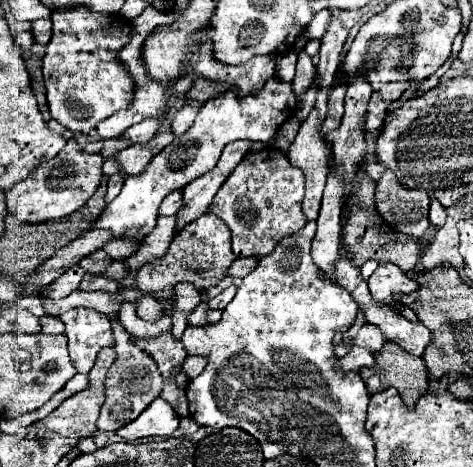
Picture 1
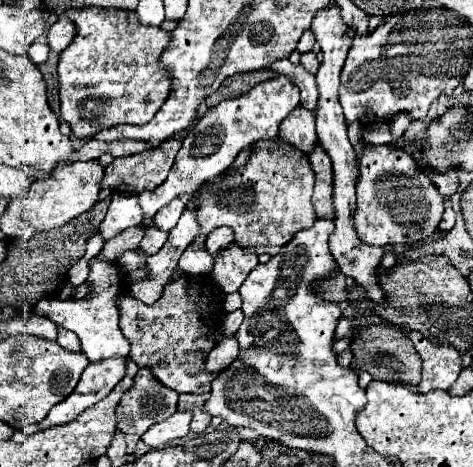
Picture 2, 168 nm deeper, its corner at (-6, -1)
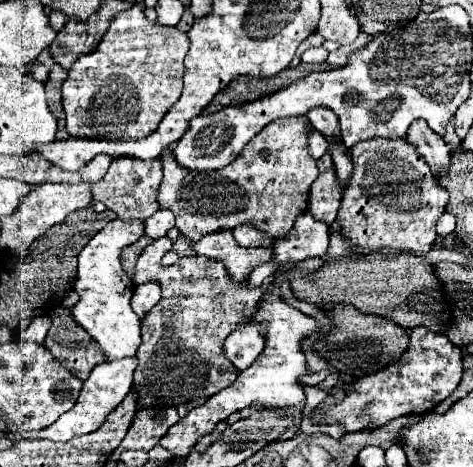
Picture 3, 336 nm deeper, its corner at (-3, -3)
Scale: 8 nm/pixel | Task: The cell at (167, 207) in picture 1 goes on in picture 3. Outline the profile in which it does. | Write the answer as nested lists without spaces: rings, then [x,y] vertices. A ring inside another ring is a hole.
[[[158,209],[152,217],[148,217],[144,221],[144,233],[150,237],[150,239],[158,239],[158,237],[164,237],[172,227],[174,227],[174,215],[172,211],[168,209]]]

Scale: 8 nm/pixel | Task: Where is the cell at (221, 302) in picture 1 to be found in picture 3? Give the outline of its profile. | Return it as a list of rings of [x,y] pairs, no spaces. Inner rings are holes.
[[[254,321],[236,327],[236,331],[228,335],[228,341],[224,341],[224,355],[234,363],[238,371],[250,367],[262,349],[264,337],[260,335],[260,329]]]

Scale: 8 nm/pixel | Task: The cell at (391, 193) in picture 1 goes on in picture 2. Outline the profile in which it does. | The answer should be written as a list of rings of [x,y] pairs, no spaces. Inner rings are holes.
[[[375,145],[375,147],[365,147],[361,157],[359,157],[359,181],[357,181],[357,209],[355,209],[355,229],[359,233],[359,239],[367,245],[411,245],[417,243],[419,239],[413,237],[429,237],[445,211],[445,199],[437,191],[437,187],[431,183],[425,169],[417,163],[413,155],[409,155],[403,149],[391,147],[391,145]]]

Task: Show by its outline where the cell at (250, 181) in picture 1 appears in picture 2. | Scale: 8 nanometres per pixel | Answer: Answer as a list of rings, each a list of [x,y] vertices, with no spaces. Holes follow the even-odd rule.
[[[279,137],[259,139],[251,147],[251,155],[241,169],[205,183],[211,195],[209,201],[203,201],[203,185],[195,191],[193,201],[201,231],[180,257],[179,269],[187,275],[195,276],[213,270],[214,258],[205,248],[205,237],[221,225],[233,227],[235,241],[249,253],[277,255],[279,249],[291,241],[297,231],[315,223],[317,215],[311,205],[313,183],[315,173],[307,155],[299,153],[293,145],[283,143]]]

